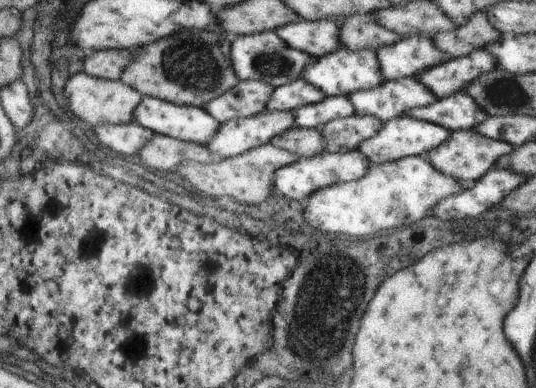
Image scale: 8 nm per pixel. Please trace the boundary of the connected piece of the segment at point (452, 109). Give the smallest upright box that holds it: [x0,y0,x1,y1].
[404,92,488,131]

